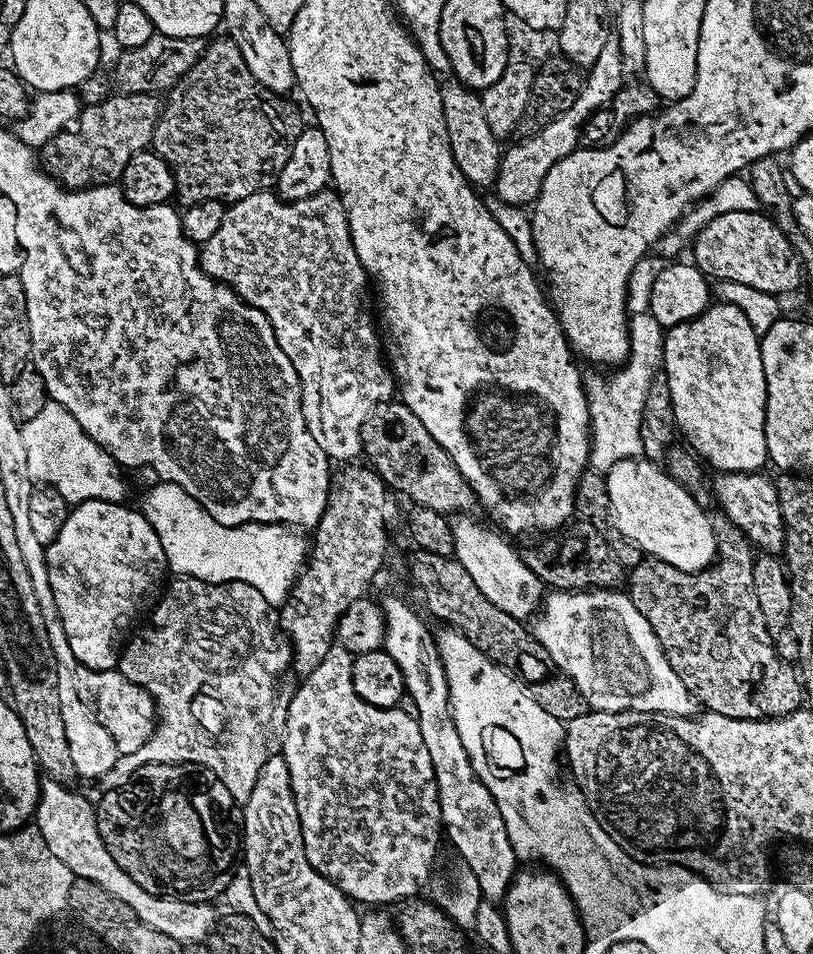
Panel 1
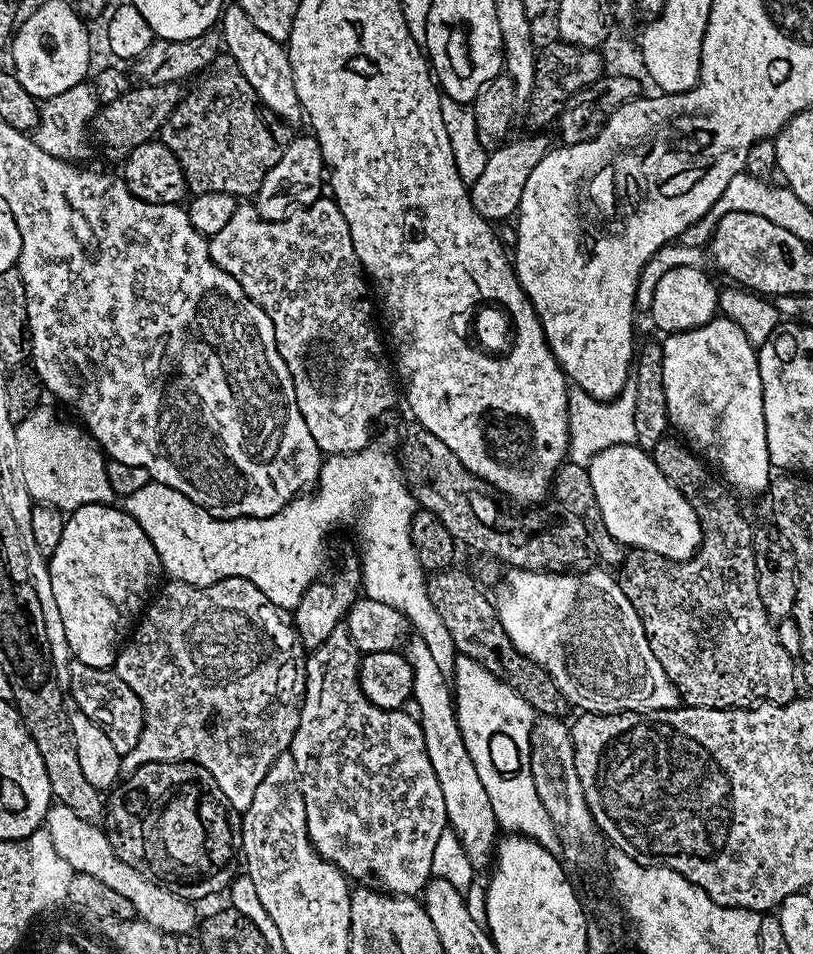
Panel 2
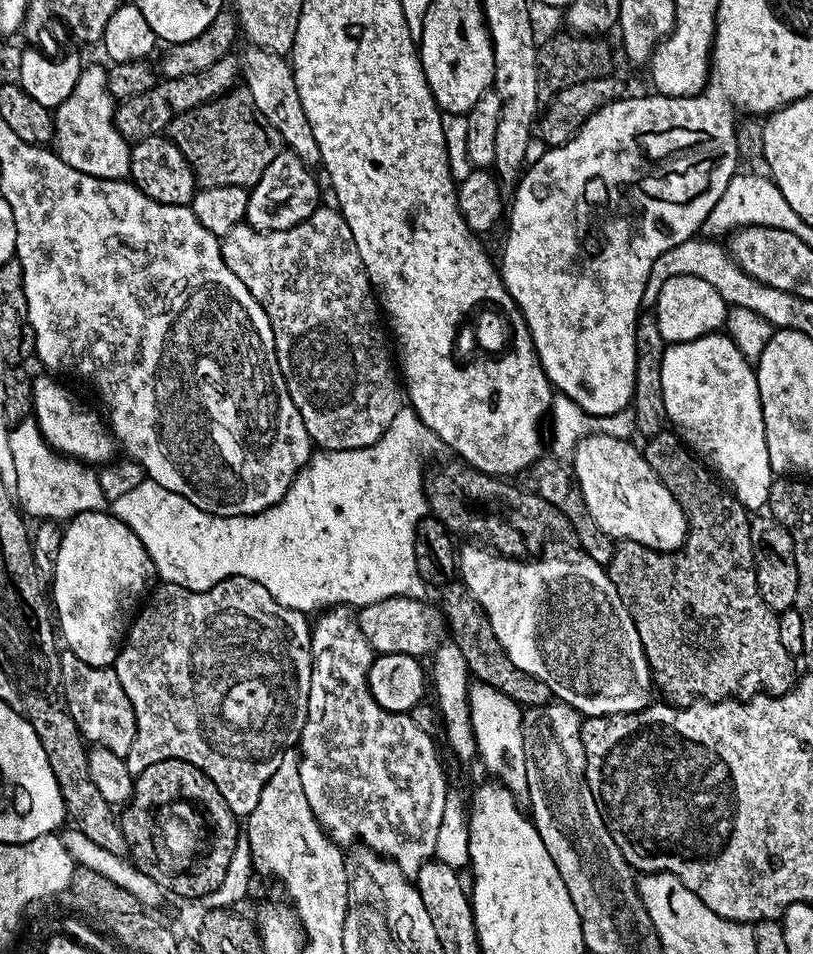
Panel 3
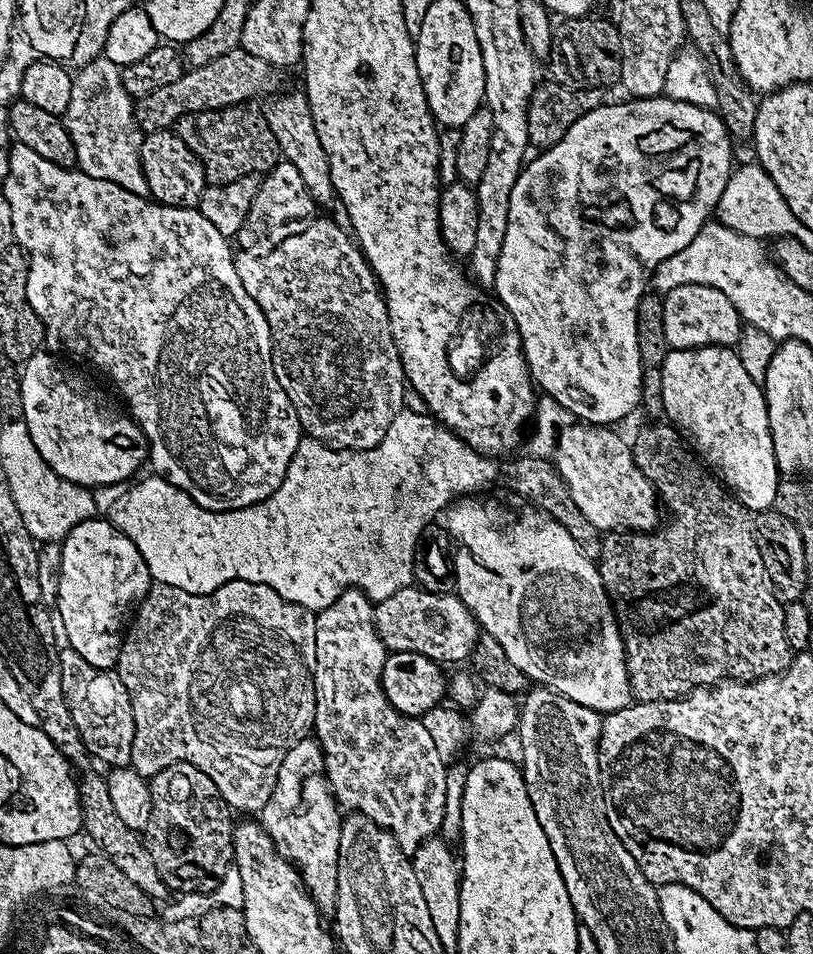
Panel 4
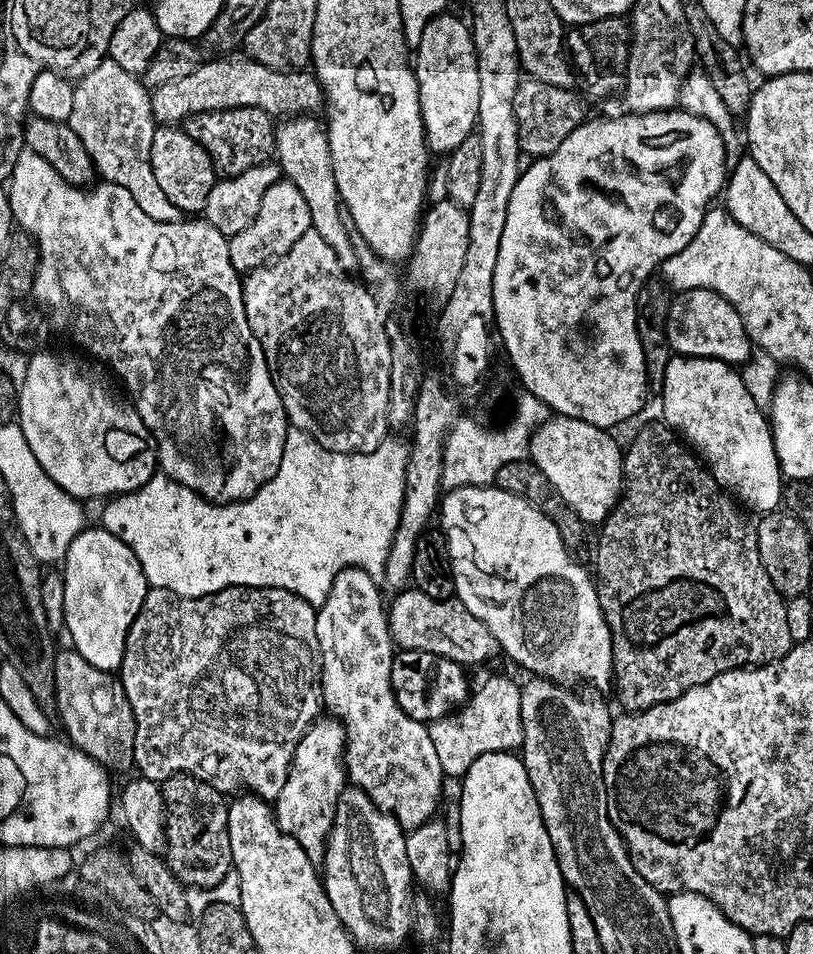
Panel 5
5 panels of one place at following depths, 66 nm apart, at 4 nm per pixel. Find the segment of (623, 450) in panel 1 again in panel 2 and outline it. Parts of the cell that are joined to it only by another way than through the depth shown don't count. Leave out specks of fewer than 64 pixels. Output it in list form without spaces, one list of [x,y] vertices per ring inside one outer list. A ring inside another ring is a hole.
[[[569,385],[568,412],[568,460],[587,467],[589,461],[604,449],[614,445],[633,444],[636,440],[634,413],[634,386],[625,385],[623,391],[611,401],[598,401],[584,394],[576,385]]]

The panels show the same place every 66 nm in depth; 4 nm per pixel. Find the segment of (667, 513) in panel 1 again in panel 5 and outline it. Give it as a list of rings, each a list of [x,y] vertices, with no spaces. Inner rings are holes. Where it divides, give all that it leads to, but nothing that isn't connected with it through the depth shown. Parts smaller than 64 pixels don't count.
[[[553,415],[531,433],[530,459],[588,526],[603,525],[626,484],[622,448],[616,445],[612,434],[569,416]]]

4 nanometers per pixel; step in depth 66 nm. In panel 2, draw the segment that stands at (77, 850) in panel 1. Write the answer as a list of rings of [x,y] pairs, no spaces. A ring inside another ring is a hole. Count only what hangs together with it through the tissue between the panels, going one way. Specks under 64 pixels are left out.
[[[59,802],[53,803],[48,809],[48,817],[44,819],[43,827],[50,834],[50,842],[54,842],[54,850],[58,850],[58,855],[62,858],[66,858],[73,873],[98,878],[98,882],[106,882],[110,890],[122,894],[122,898],[130,901],[134,910],[142,918],[146,918],[146,922],[173,934],[188,934],[197,927],[195,903],[184,900],[178,894],[170,894],[170,890],[158,886],[152,880],[138,874],[138,870],[126,866],[126,862],[122,862],[118,854],[114,854],[108,835],[103,829],[93,821],[78,818],[74,810],[70,810],[70,806]]]

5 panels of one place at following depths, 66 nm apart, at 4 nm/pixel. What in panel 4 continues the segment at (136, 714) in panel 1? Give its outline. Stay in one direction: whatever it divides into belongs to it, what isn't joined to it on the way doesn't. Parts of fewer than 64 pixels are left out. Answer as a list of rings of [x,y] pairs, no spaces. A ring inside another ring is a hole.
[[[61,647],[58,655],[62,674],[62,694],[66,694],[74,726],[78,726],[78,734],[82,734],[82,742],[88,755],[99,763],[101,760],[102,763],[108,764],[109,769],[129,767],[132,763],[136,727],[126,686],[122,686],[115,671],[90,666],[86,658],[82,658],[82,654],[78,654],[70,647]]]

